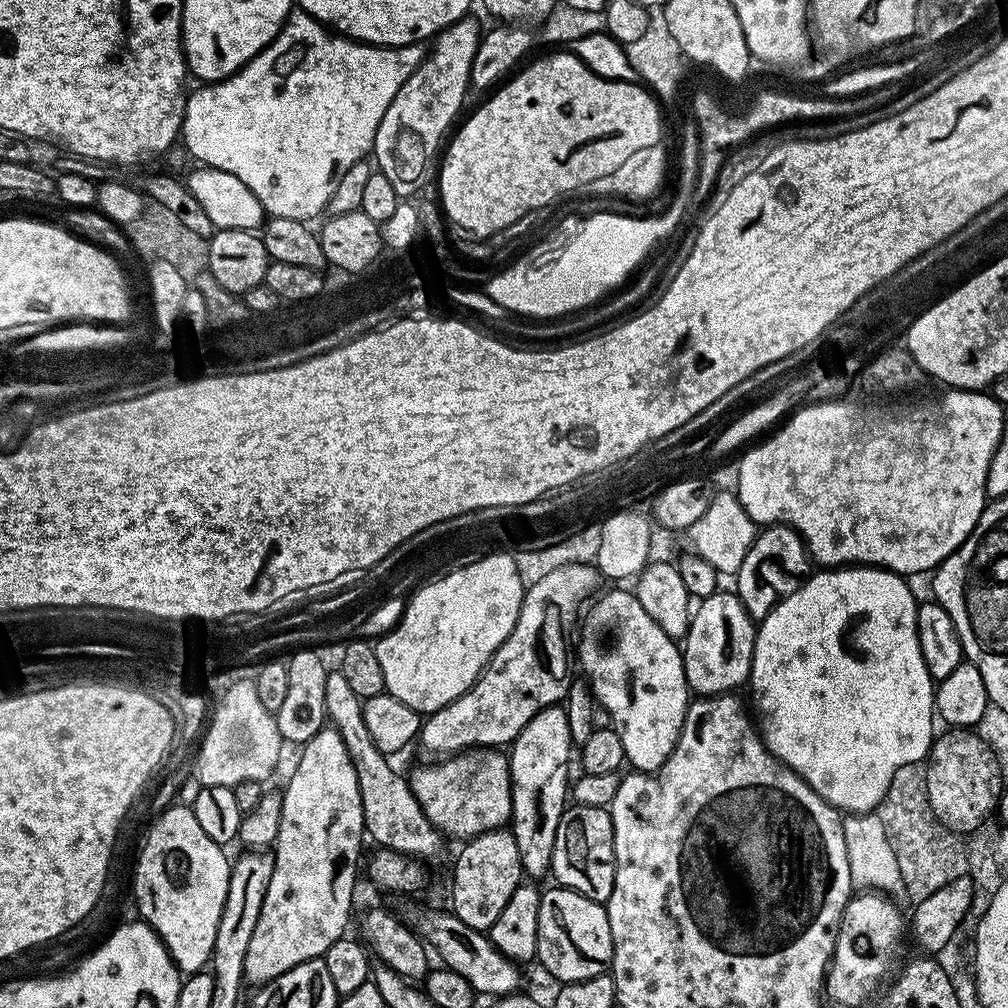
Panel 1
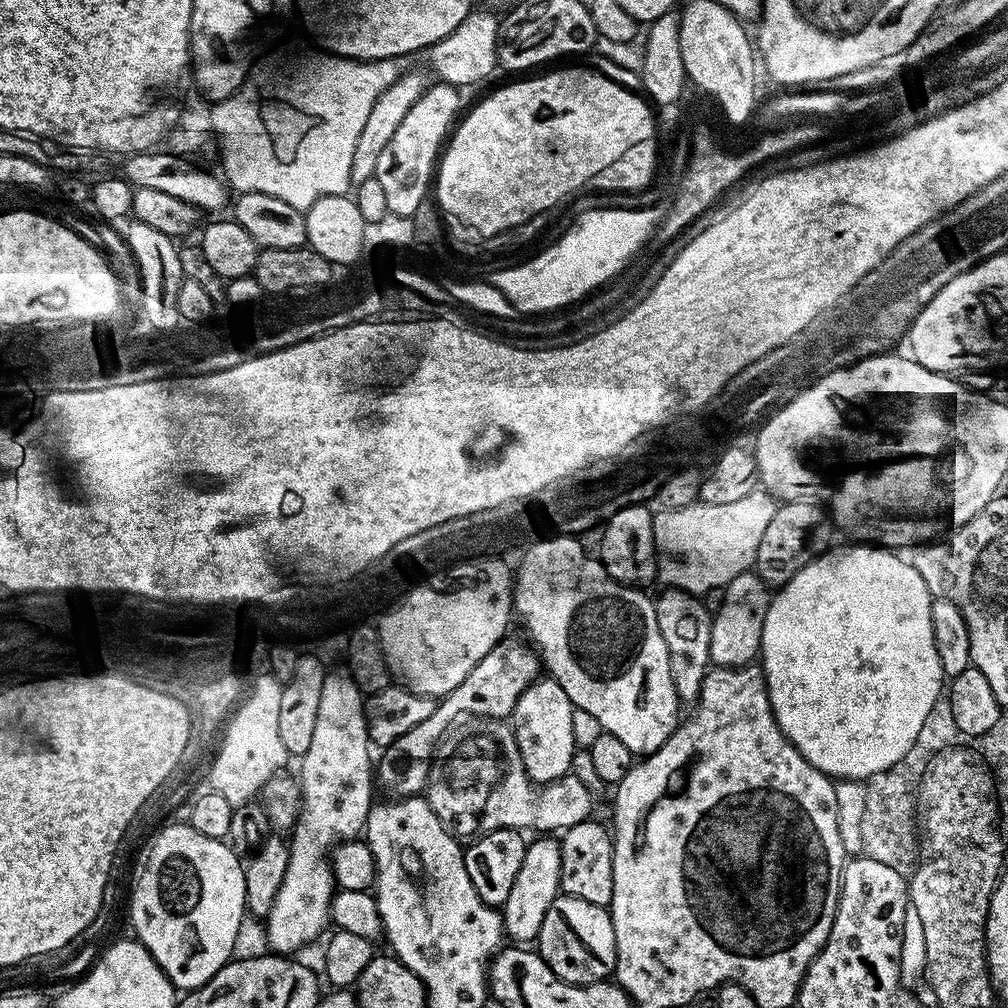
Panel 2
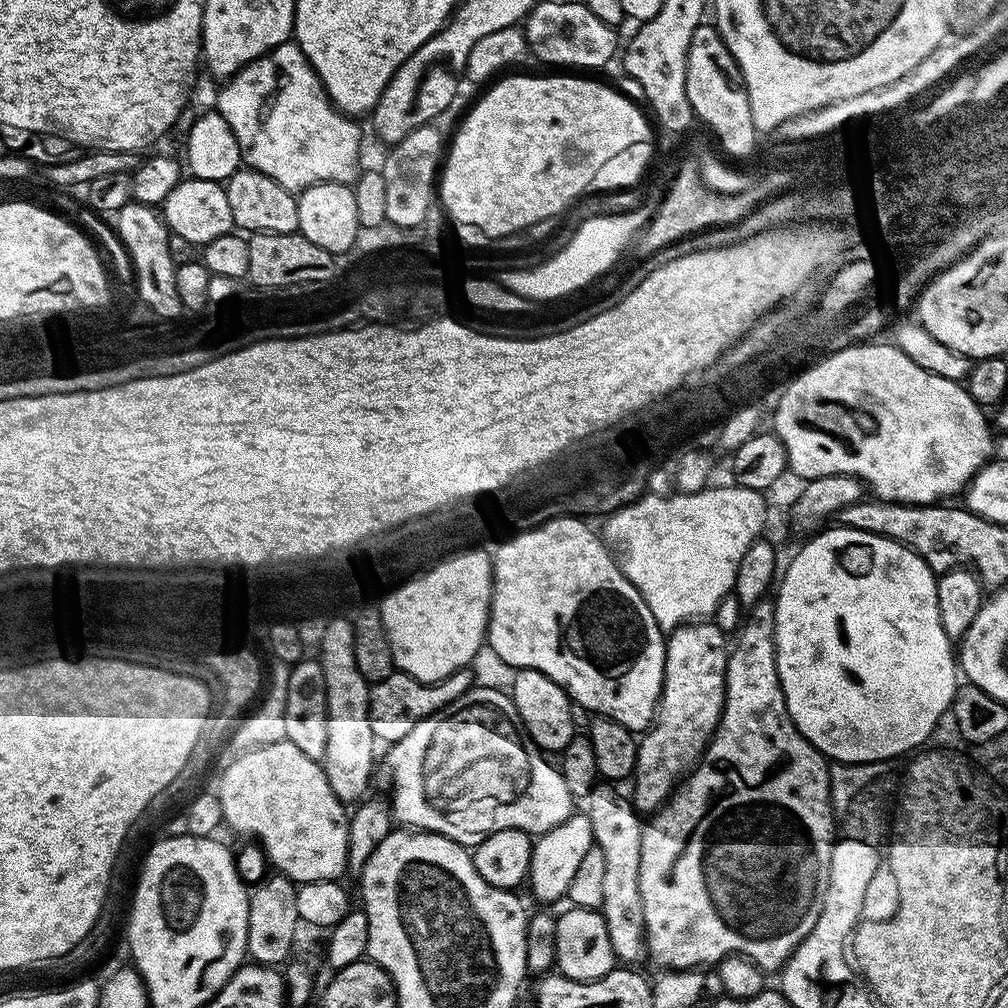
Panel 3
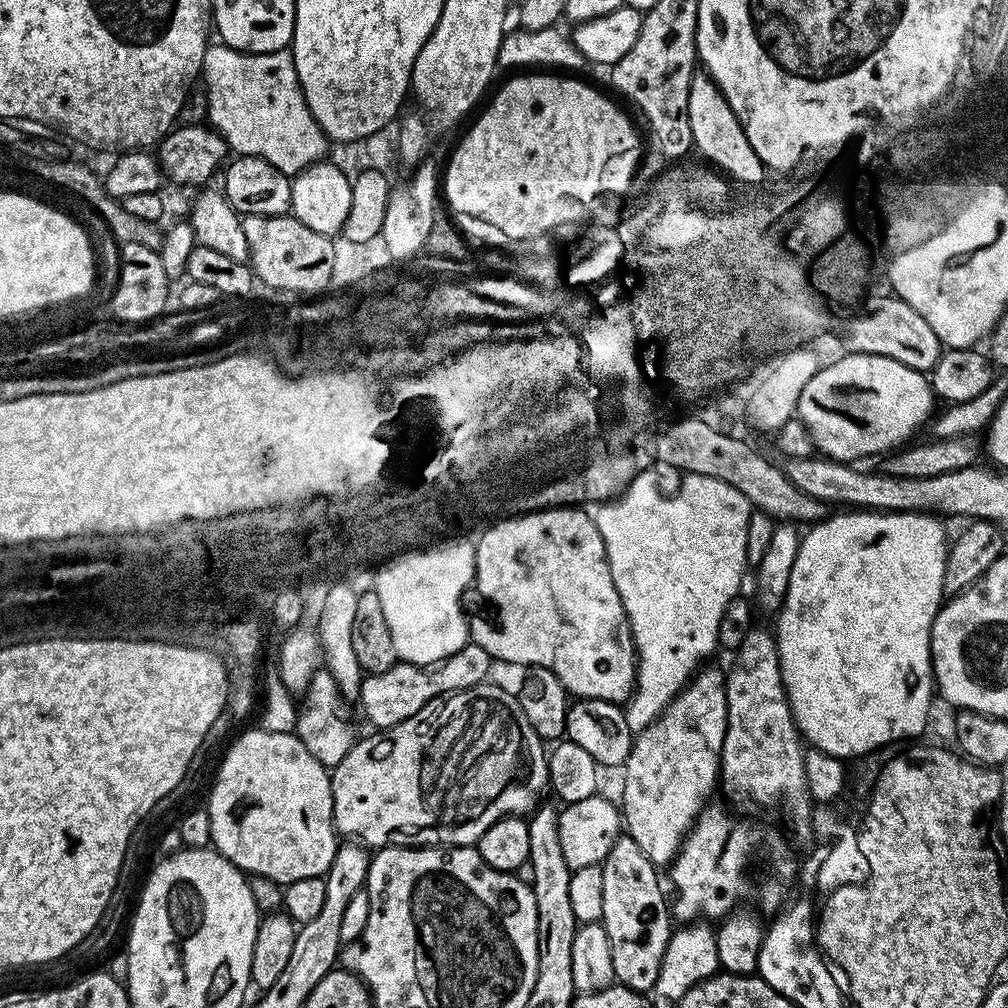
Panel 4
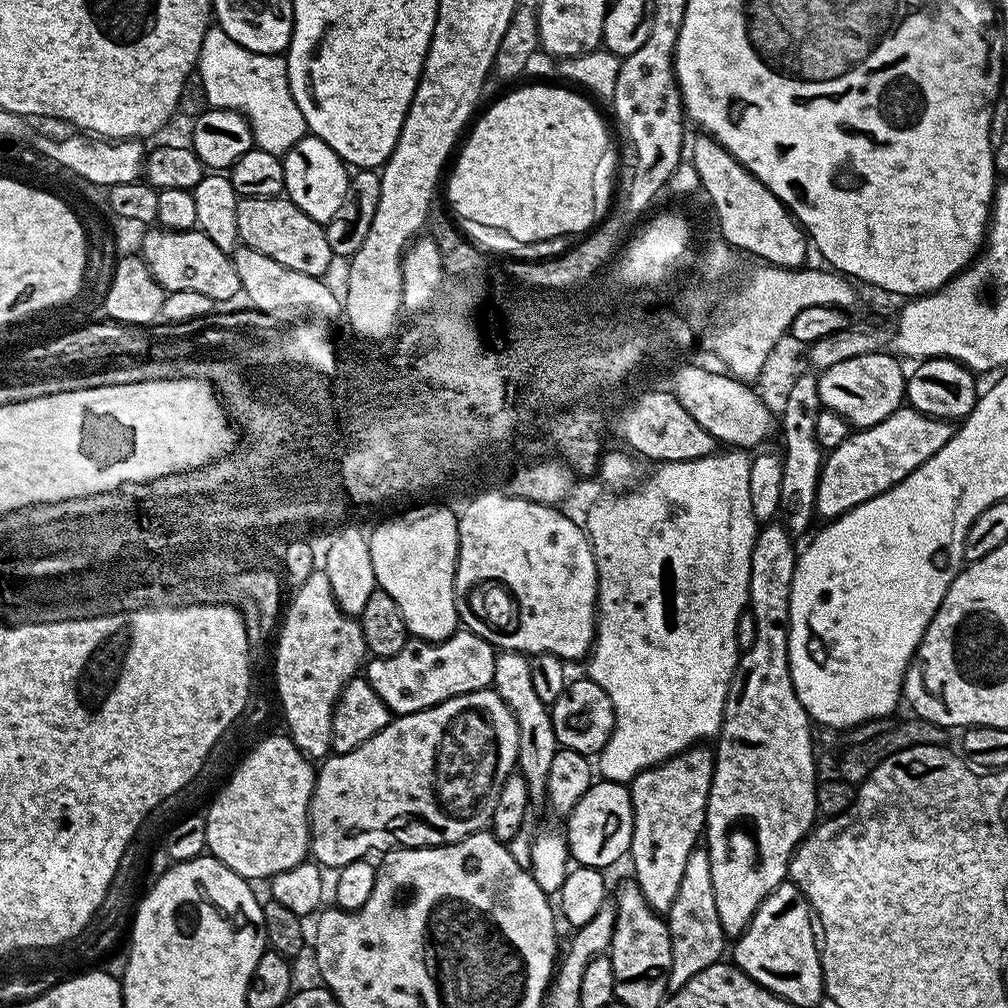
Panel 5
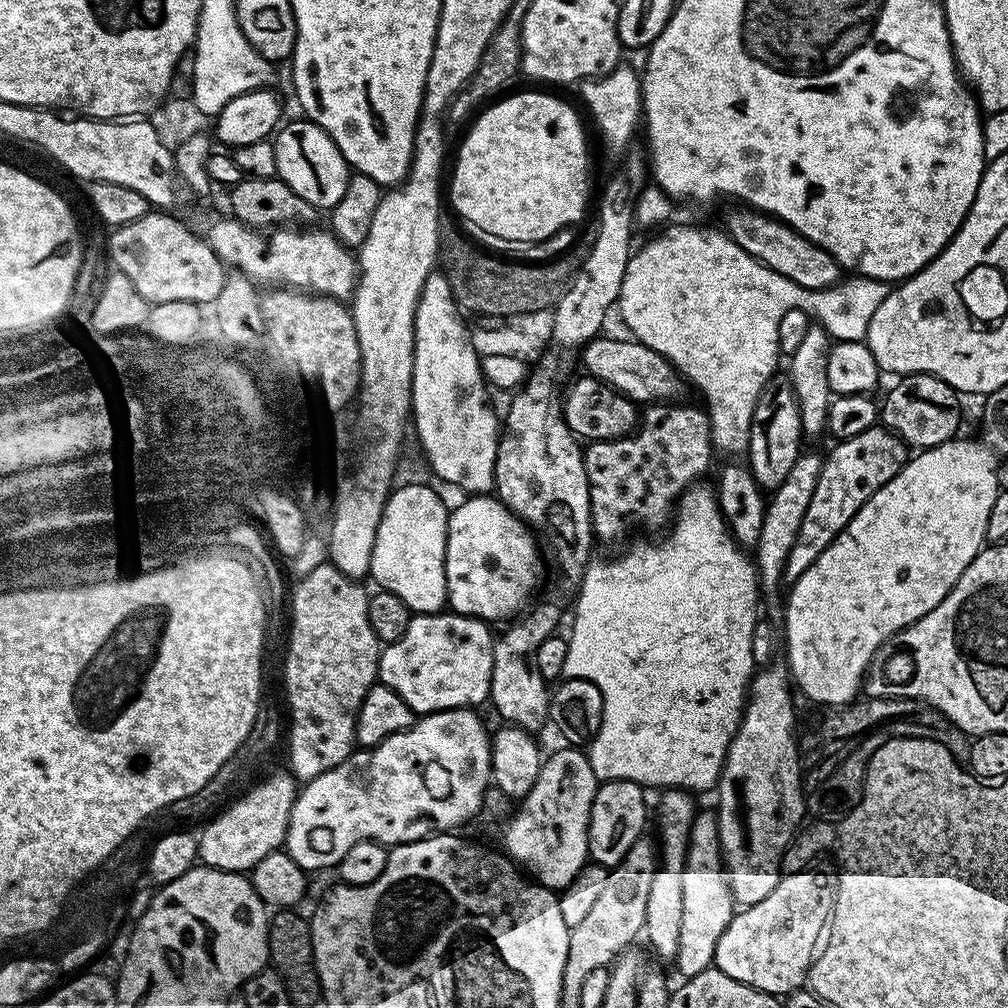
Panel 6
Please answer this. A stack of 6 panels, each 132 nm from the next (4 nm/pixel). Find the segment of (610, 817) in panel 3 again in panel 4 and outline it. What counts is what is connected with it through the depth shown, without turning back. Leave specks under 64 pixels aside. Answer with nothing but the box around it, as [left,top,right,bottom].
[599,834,674,994]

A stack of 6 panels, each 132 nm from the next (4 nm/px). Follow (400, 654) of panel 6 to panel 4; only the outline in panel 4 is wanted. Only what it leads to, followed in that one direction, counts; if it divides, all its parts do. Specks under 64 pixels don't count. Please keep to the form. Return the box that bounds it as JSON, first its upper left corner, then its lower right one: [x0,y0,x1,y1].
[358,642,494,730]

